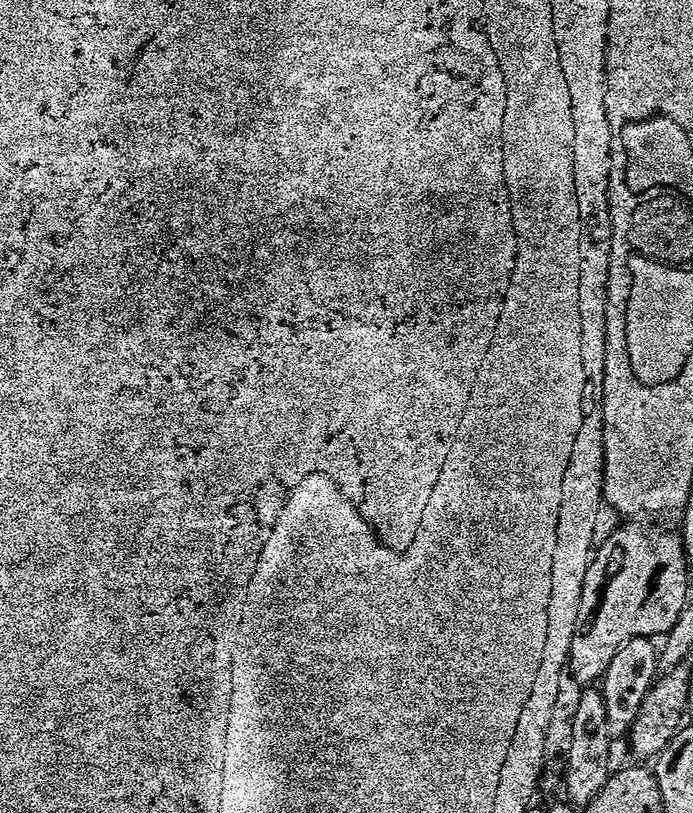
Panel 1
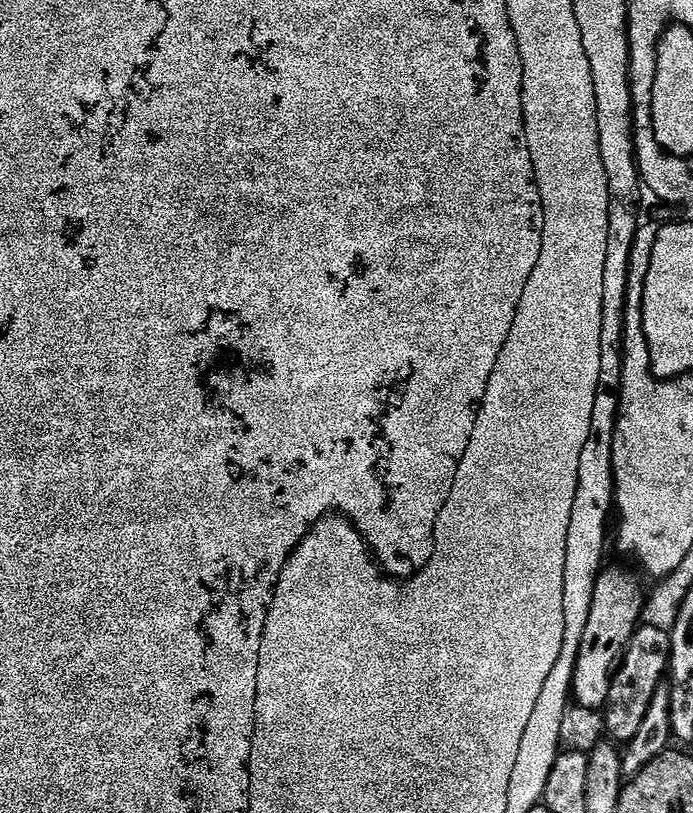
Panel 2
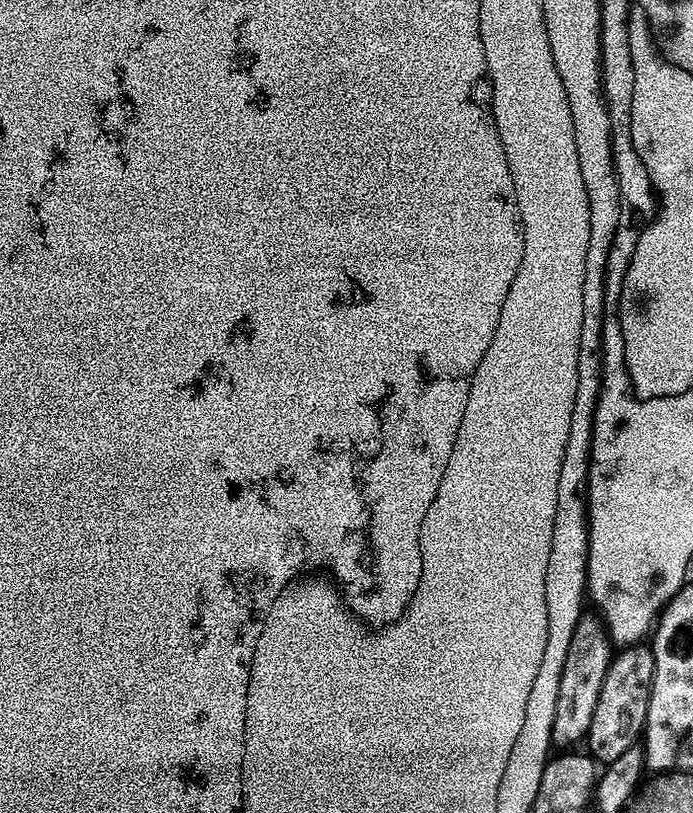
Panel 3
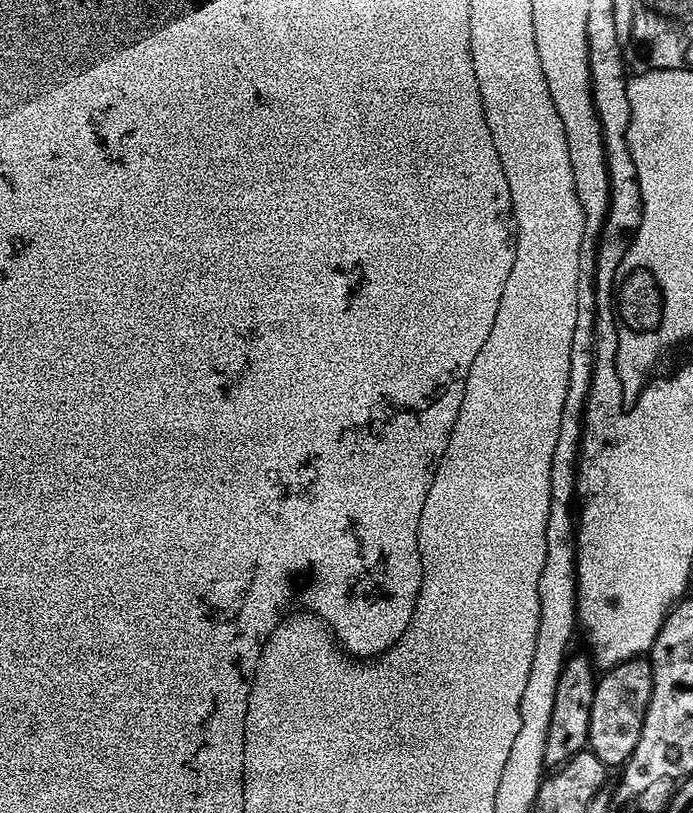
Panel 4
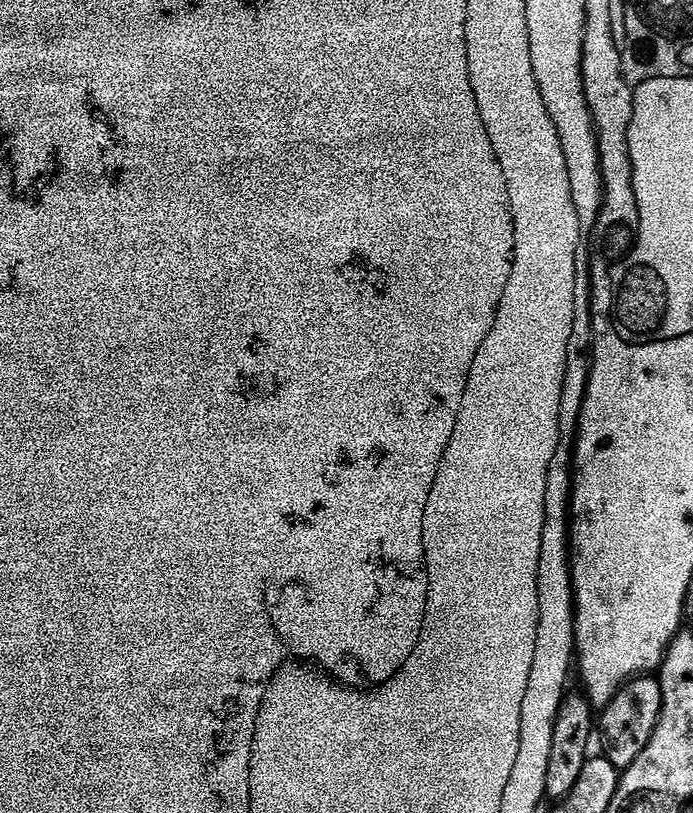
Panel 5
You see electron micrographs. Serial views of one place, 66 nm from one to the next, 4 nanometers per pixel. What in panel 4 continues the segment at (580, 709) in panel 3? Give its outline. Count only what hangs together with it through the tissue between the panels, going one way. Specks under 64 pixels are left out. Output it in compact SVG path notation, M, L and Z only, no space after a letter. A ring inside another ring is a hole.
M587 655L584 656L576 656L573 660L572 657L565 659L564 669L554 682L554 706L544 751L545 765L552 770L562 767L567 760L588 748L590 714L594 706L598 676L593 661Z

